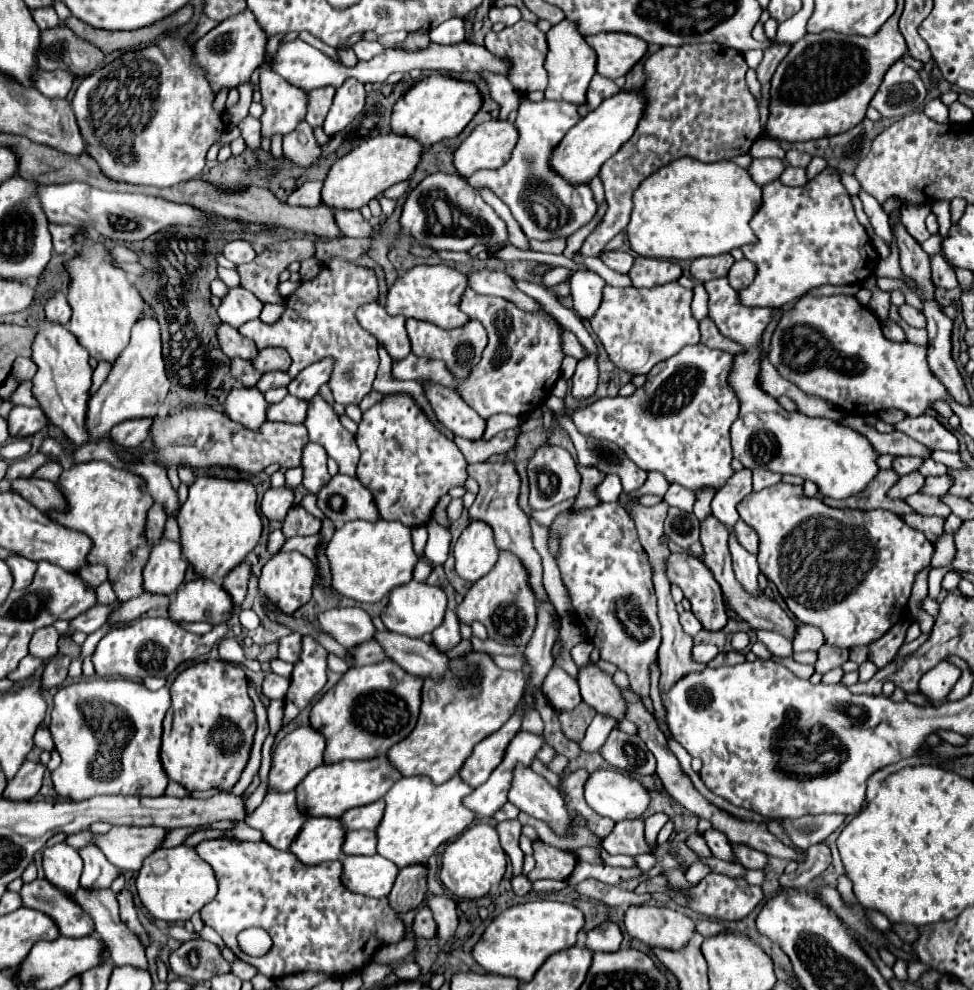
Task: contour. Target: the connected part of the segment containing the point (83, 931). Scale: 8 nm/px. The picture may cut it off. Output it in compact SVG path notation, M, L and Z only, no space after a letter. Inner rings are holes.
M46 879L24 883L20 897L24 907L38 909L50 915L64 937L86 937L96 931L94 921L90 921L90 915L66 893L50 885Z

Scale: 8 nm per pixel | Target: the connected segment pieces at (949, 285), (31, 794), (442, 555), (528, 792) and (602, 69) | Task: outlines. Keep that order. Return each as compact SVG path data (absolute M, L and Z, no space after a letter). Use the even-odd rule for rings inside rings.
M934 255L930 263L932 263L932 283L936 287L942 287L942 289L954 289L954 287L958 287L954 269L950 267L950 263L942 255Z
M24 761L20 771L14 775L12 781L8 781L8 787L4 789L2 797L10 801L30 801L36 797L36 793L42 787L42 777L46 773L46 767L42 763Z
M434 517L426 523L426 529L428 529L428 543L426 543L424 555L428 557L428 561L432 565L444 565L444 561L448 559L448 553L450 553L452 533L448 527L436 523Z
M518 765L514 769L514 781L508 793L508 801L522 813L548 823L556 835L570 835L572 819L562 795L530 767L522 769L522 765Z
M598 33L586 41L598 53L598 73L608 79L626 75L648 51L648 43L630 33Z

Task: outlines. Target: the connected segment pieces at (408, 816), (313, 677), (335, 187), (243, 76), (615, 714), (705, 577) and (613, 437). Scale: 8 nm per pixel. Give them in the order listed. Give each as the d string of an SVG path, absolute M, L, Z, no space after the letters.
M458 775L442 785L434 785L428 777L400 779L384 797L386 813L376 829L378 853L392 861L398 869L416 863L426 865L442 843L464 833L476 819L476 815L462 803L468 793L472 793L472 787L466 785Z
M310 637L302 639L302 659L294 665L290 689L284 699L284 725L288 725L326 685L328 651Z
M392 131L370 137L360 147L352 149L348 155L344 155L332 165L322 187L322 201L328 207L360 209L390 185L406 181L420 163L420 155L422 155L422 145L414 137L398 135Z
M246 9L236 17L222 21L210 33L206 33L194 47L194 61L198 61L202 69L206 69L208 81L216 93L222 87L234 89L240 83L248 81L254 69L258 69L264 63L266 41L268 37L266 33L262 33L262 27L258 25L258 21L254 21L254 13Z
M586 663L578 669L578 683L584 701L594 707L598 715L612 717L616 725L626 719L626 699L614 685L612 675L604 673L594 663Z
M672 553L668 559L666 573L672 583L680 585L680 589L684 591L684 597L692 603L692 611L694 611L696 619L702 623L702 627L706 631L724 629L724 625L728 623L728 615L726 615L726 607L724 607L724 599L722 599L722 589L720 589L718 581L714 579L714 575L710 573L710 569L704 565L704 561L692 557L688 553Z
M702 343L688 345L674 357L658 363L650 371L646 385L640 387L632 397L599 399L578 407L570 413L570 417L580 433L616 443L644 471L660 471L668 481L676 481L694 493L706 487L720 489L734 475L734 469L730 467L730 425L738 419L740 405L736 393L728 385L732 363L734 355L726 351L710 349Z

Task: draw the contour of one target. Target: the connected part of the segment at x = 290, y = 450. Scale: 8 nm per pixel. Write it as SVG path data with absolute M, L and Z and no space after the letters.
M184 407L172 415L156 415L152 419L150 437L156 463L164 469L234 467L236 471L246 475L256 475L272 463L280 467L298 467L302 459L302 449L308 443L308 433L304 425L266 421L260 429L246 429L244 425L230 421L226 413L216 411L212 407Z

